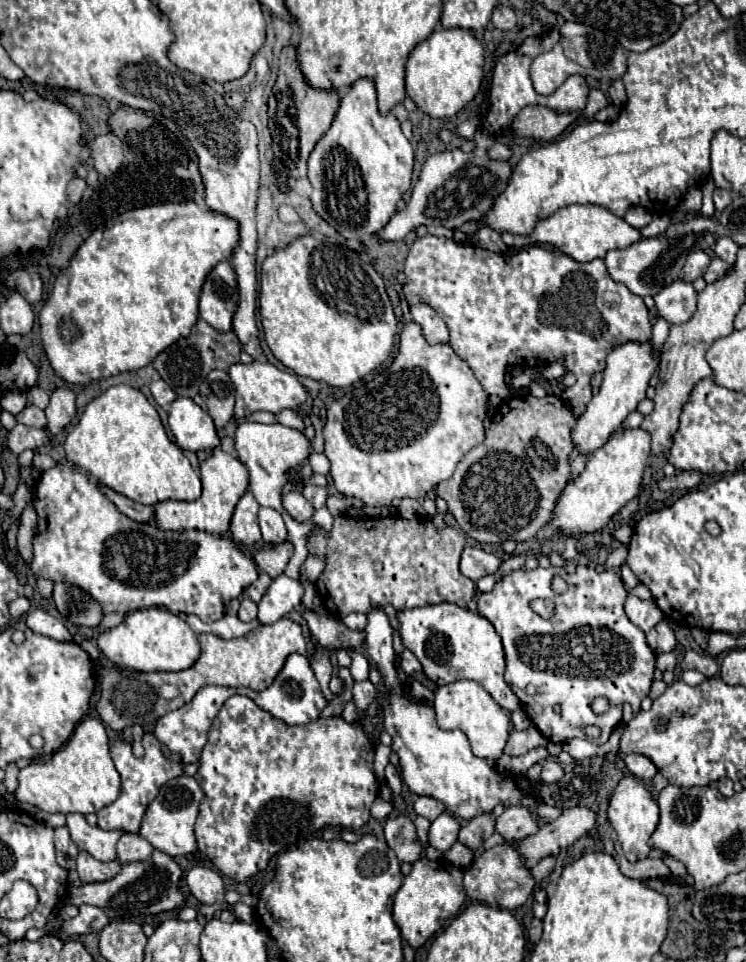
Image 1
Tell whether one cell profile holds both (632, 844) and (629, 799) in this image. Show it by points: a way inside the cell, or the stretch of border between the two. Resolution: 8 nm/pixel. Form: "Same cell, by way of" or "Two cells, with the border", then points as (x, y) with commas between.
Same cell, by way of (621, 822)

